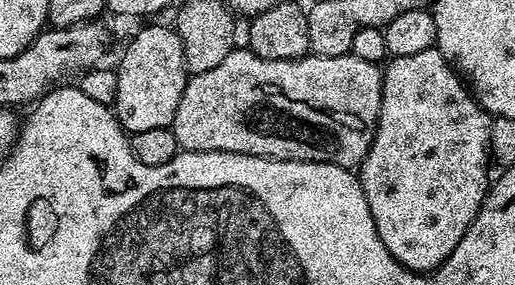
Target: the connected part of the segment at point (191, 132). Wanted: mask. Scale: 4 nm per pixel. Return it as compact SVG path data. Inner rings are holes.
M237 46L219 66L212 70L203 70L203 74L190 75L187 86L183 90L183 98L179 98L179 110L175 110L175 118L172 122L172 130L177 139L178 149L187 152L234 152L235 154L247 154L248 156L269 156L272 160L314 160L315 162L327 162L340 168L350 170L360 165L361 159L367 155L373 144L373 135L377 132L377 119L381 113L381 95L383 94L382 69L371 62L363 62L363 58L348 56L315 56L306 54L298 60L268 60L262 56L256 56L248 47Z

